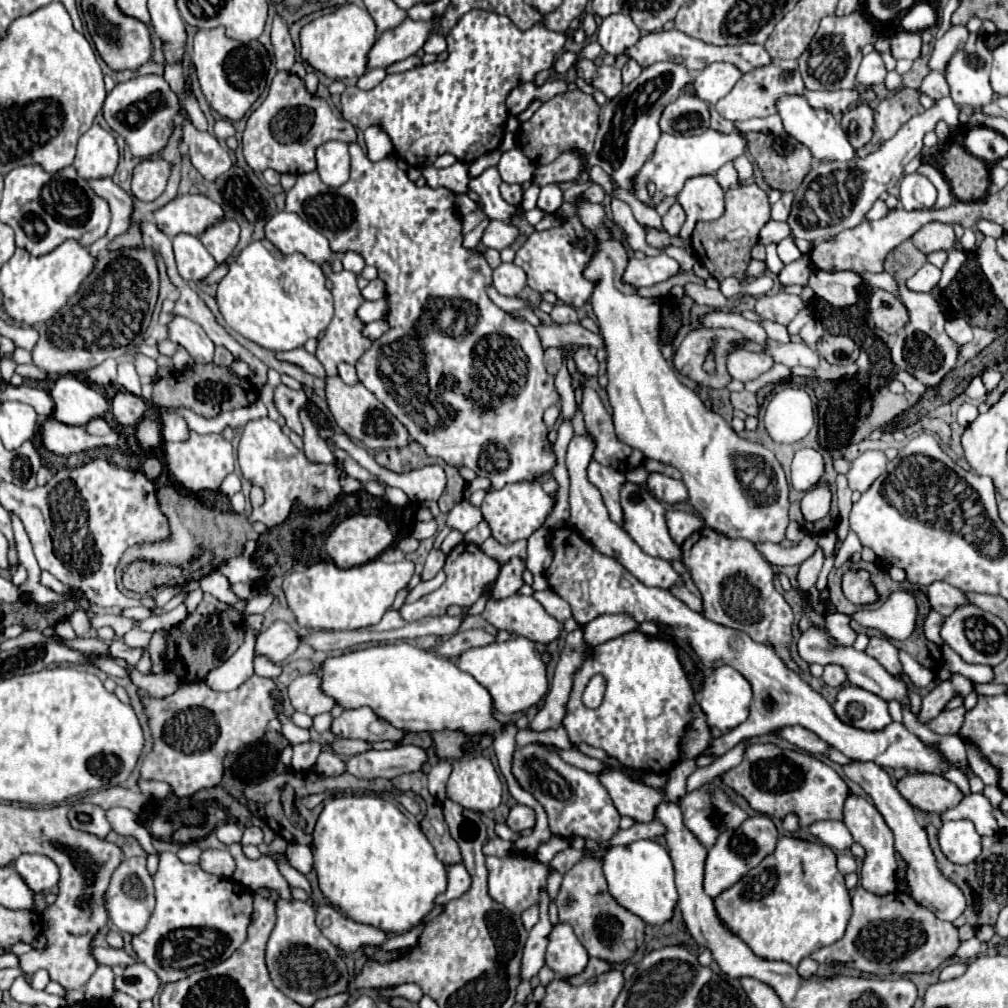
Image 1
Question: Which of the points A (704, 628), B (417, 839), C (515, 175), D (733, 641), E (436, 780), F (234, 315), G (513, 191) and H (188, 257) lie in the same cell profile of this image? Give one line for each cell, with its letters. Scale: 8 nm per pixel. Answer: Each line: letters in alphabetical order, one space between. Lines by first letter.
A D
B
C
E
F
G
H

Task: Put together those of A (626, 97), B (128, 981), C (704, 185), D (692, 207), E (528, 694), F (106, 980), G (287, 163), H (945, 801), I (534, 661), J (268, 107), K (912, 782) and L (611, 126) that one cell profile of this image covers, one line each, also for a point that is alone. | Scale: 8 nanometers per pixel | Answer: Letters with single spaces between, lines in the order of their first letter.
A L
B
C D
E I
F
G J
H K

